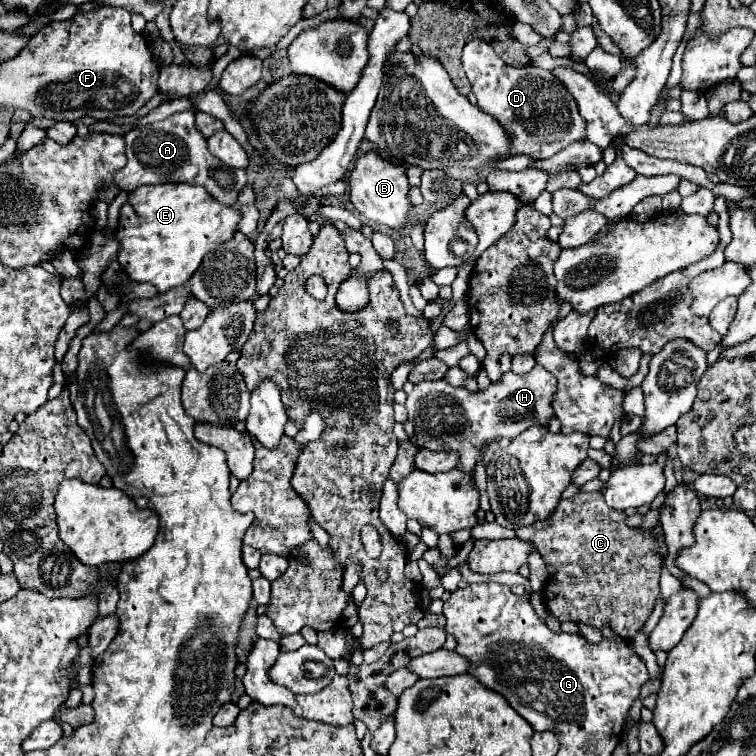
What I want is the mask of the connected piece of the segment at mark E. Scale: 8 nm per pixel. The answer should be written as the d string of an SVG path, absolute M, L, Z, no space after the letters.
M139 186L129 194L129 202L121 208L121 228L117 230L121 248L117 260L131 280L151 282L159 292L167 292L175 286L187 284L203 256L233 238L233 232L239 230L239 220L241 210L237 206L219 204L201 186Z

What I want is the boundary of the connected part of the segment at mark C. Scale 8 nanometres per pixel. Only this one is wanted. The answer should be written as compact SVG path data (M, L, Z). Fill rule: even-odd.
M579 492L569 500L561 500L547 520L517 530L519 538L537 546L545 563L557 568L557 574L550 577L542 592L547 609L560 622L583 622L593 628L611 626L615 634L627 640L631 640L647 622L659 594L659 574L663 564L661 556L655 552L655 540L651 532L629 528L625 524L625 518L627 516L623 512L613 510L605 504L601 492Z

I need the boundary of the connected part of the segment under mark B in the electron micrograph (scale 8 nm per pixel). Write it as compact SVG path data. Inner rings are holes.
M377 152L361 154L353 168L349 170L349 198L359 214L363 214L367 220L385 224L393 230L401 230L407 222L407 212L411 208L411 202L407 198L409 182L405 176L403 164L393 164L385 158L381 158Z

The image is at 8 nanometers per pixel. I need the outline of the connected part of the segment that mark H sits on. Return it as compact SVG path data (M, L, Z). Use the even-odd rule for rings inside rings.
M537 366L527 374L507 372L501 382L491 384L485 392L471 394L465 388L455 388L443 380L419 382L407 396L405 408L409 422L415 426L415 438L419 446L433 452L457 452L461 472L473 474L477 460L481 458L481 446L487 440L515 438L529 426L549 426L553 418L553 396L557 380L545 368Z

